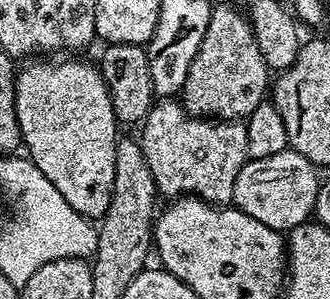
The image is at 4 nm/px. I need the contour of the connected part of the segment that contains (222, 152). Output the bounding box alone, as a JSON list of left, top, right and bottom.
[137,97,248,205]

